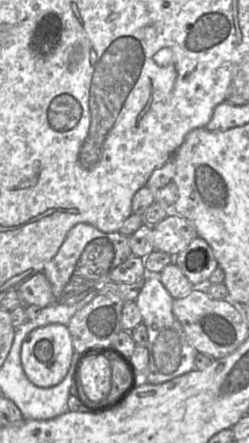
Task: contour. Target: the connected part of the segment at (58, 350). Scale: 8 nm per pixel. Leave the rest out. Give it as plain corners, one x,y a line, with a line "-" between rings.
49,324
30,332
22,343
21,364
27,378
37,387
53,387
65,378
73,358
74,349
68,327

